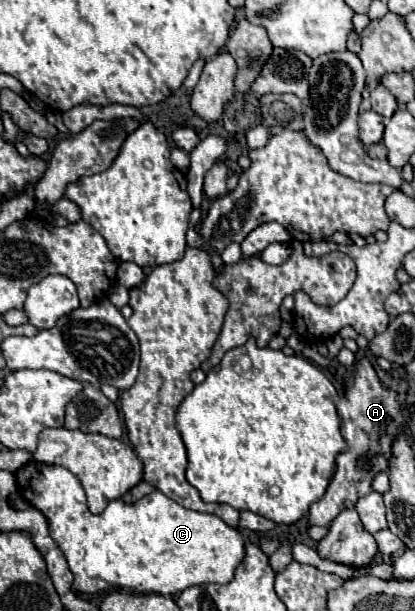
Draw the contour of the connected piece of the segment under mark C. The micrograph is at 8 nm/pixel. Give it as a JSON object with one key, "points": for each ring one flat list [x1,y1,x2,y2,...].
{"points":[[26,463,18,469,18,477,24,479,18,485,18,493,32,507,40,509,48,521,50,537,62,549,68,567,74,575,72,591,74,593,100,593,130,589,138,593,160,593,160,595,178,595,186,587,202,583,228,583,234,577,234,569,244,559,244,537,234,527,226,525,220,517,210,513,190,511,176,501,168,499,162,491,152,491,150,495,136,501,136,505,126,505,122,499,108,503,104,513,94,515,88,511,82,485,68,469,60,465,44,463]]}

